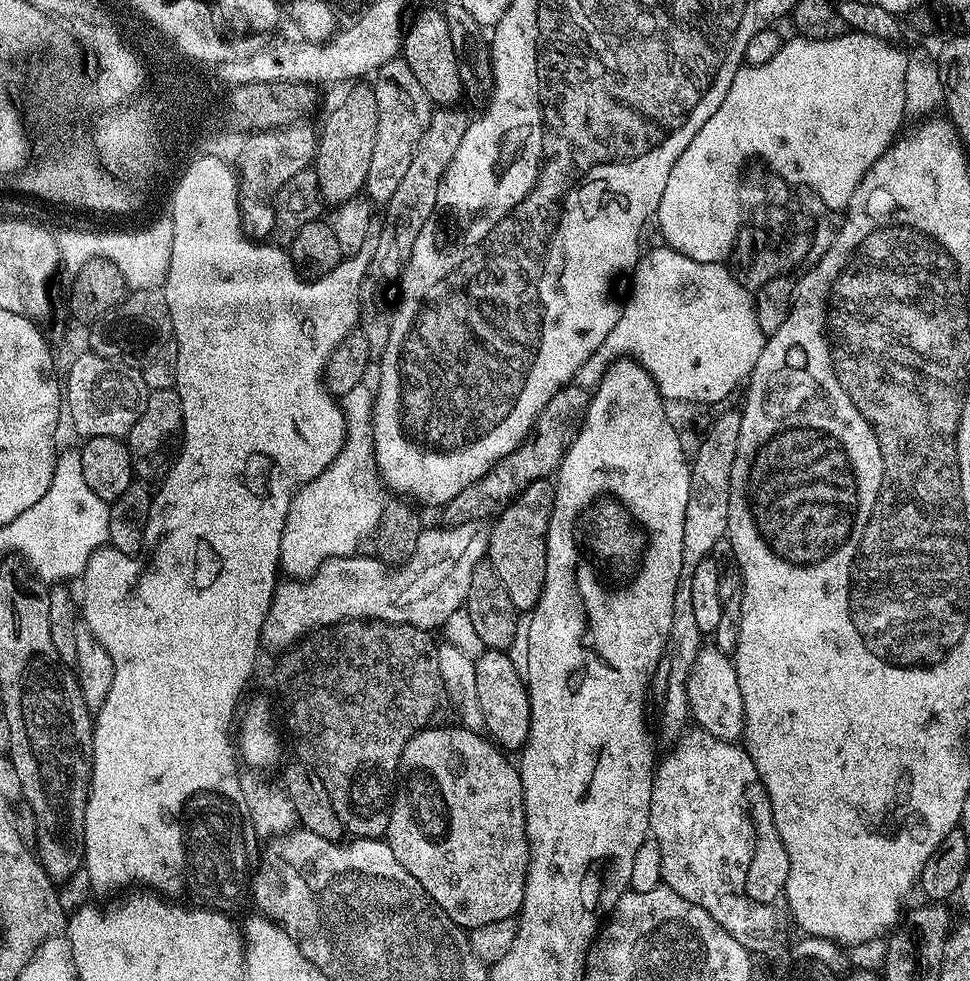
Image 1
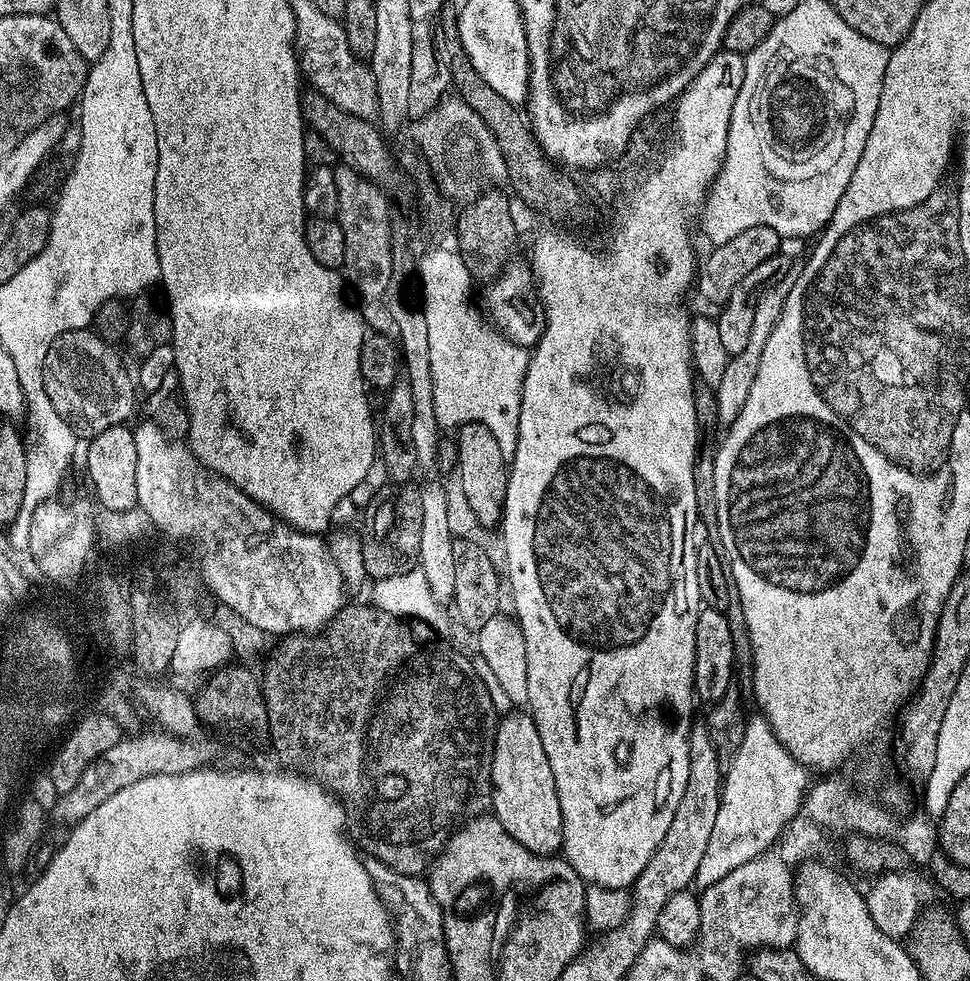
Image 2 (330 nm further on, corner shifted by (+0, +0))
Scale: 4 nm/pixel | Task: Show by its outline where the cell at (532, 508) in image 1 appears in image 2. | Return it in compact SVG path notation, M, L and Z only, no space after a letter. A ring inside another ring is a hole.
M463 424L454 436L456 446L455 475L460 477L462 491L470 504L471 510L477 515L478 522L486 530L501 523L504 514L504 499L508 485L509 461L506 459L506 449L498 446L494 434L481 424Z

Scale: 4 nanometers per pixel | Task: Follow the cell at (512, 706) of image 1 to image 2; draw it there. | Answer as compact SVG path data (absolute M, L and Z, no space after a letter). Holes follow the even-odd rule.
M513 710L508 715L499 717L496 726L496 739L492 741L492 806L490 812L491 815L498 818L498 822L502 822L506 834L510 834L510 838L522 842L522 846L526 846L526 850L539 856L554 856L561 851L564 842L564 823L558 802L558 790L554 786L554 770L550 770L550 758L546 758L546 750L542 750L542 738L538 738L538 726L532 721L531 715L527 711Z

